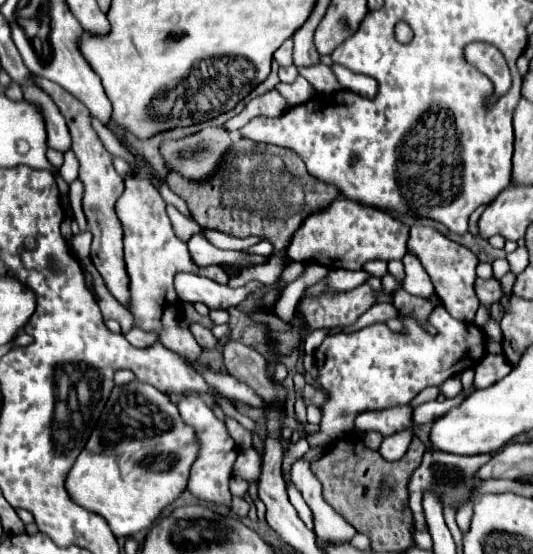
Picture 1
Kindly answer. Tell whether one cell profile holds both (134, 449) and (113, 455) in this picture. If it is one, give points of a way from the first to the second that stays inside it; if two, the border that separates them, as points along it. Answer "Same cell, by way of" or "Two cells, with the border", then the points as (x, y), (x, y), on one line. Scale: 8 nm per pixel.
Same cell, by way of (123, 448)

